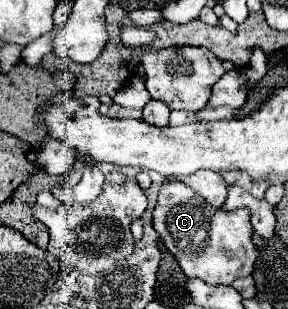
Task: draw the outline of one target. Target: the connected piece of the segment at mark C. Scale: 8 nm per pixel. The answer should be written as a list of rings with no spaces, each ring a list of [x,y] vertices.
[[[174,177],[160,189],[154,209],[154,229],[186,277],[202,279],[208,285],[230,285],[238,277],[248,277],[254,269],[258,251],[250,239],[250,213],[246,209],[216,209]]]

